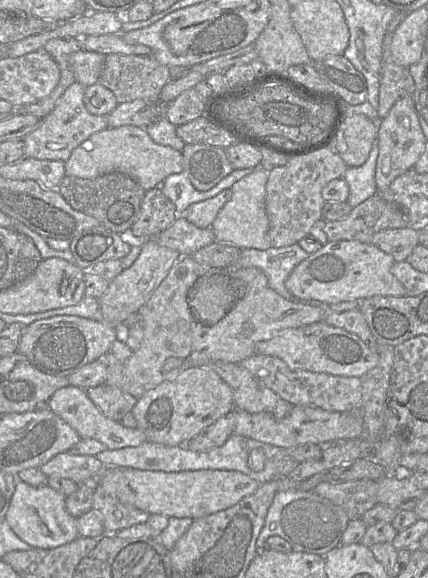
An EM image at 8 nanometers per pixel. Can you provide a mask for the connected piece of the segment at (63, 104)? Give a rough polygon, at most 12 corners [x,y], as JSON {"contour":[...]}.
{"contour":[[74,81],[23,138],[24,157],[66,162],[107,116],[84,105]]}

